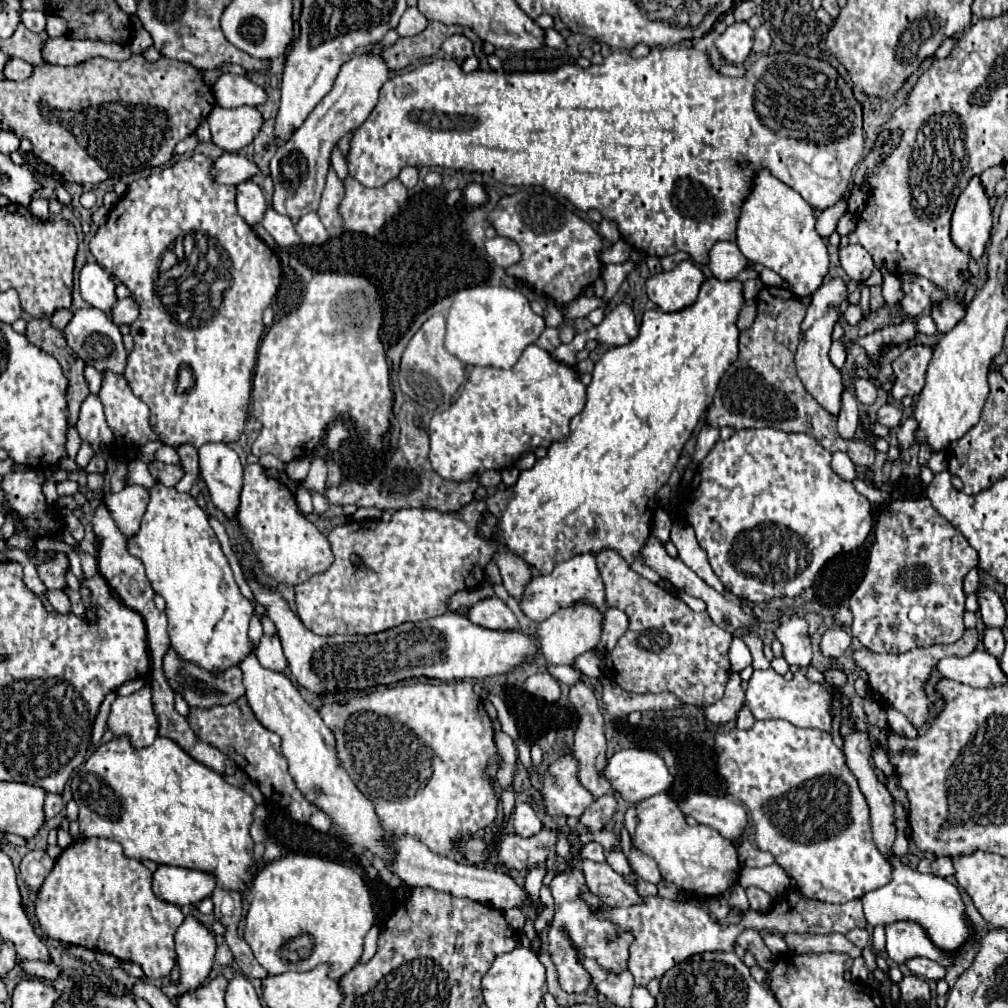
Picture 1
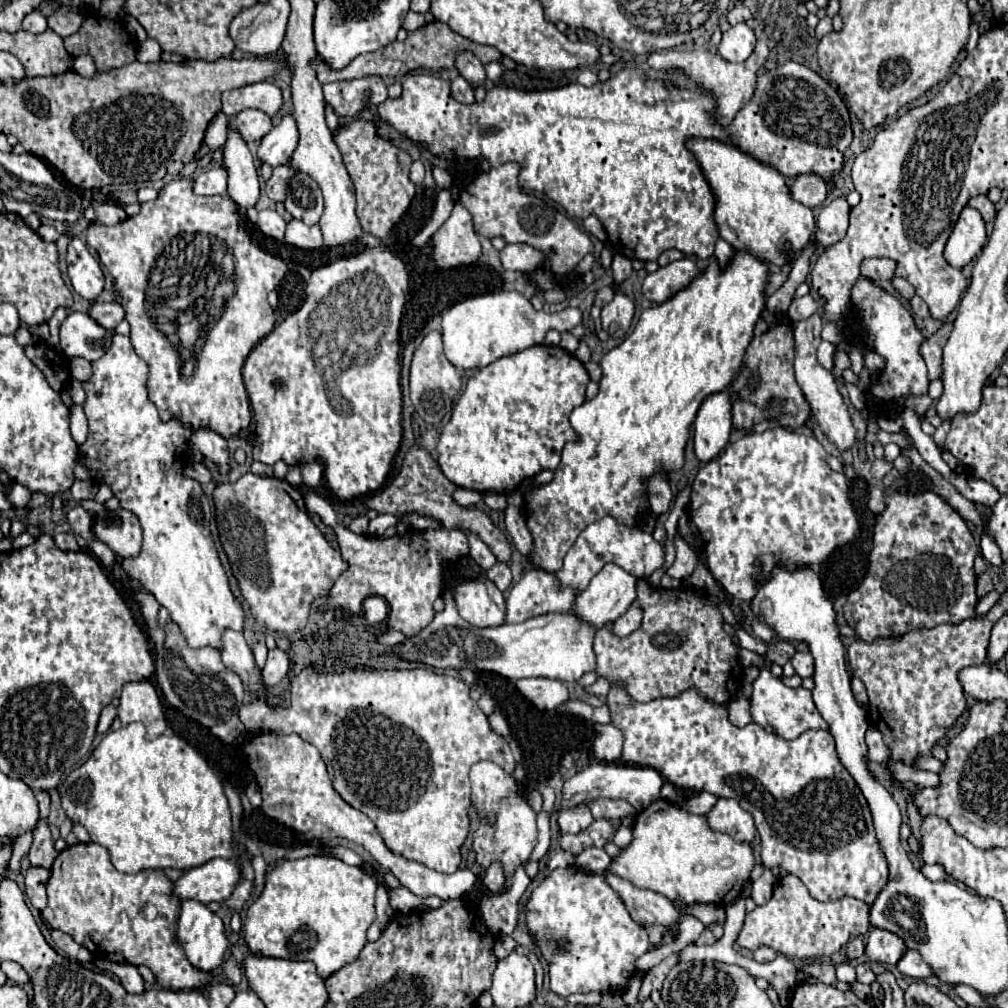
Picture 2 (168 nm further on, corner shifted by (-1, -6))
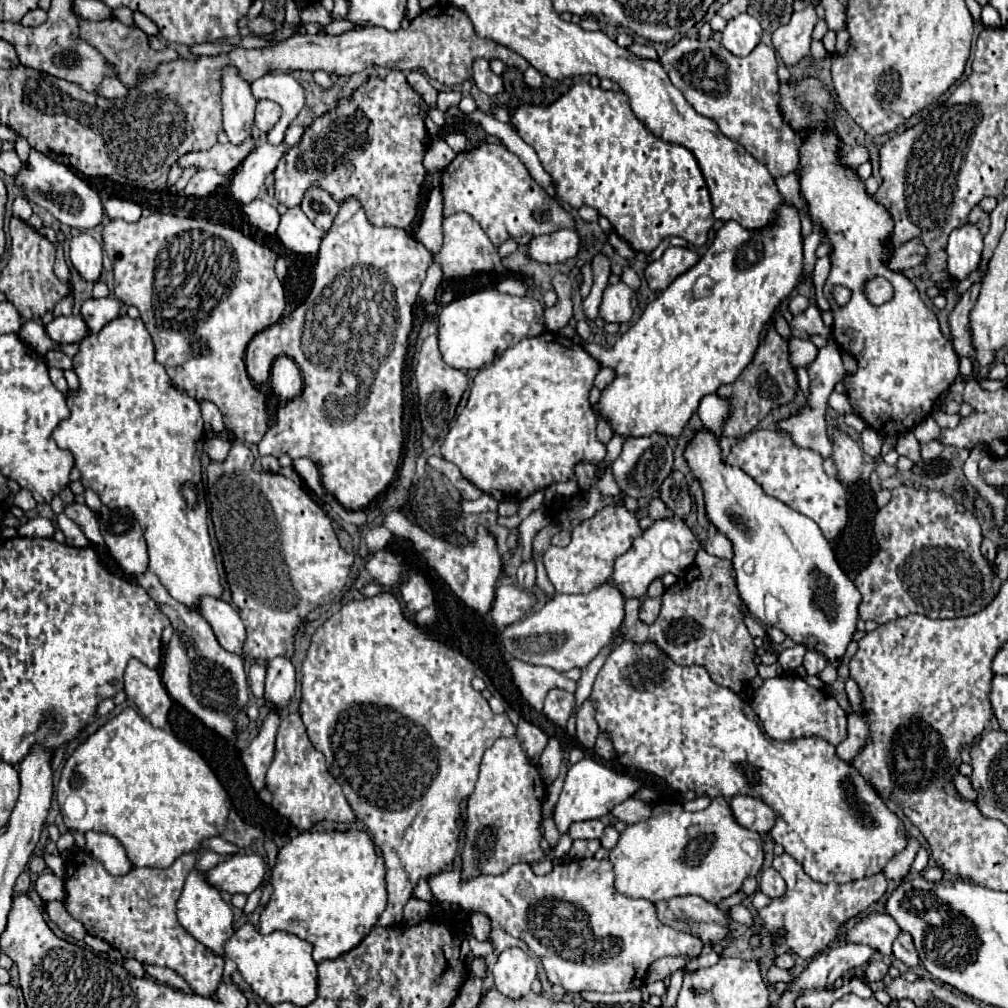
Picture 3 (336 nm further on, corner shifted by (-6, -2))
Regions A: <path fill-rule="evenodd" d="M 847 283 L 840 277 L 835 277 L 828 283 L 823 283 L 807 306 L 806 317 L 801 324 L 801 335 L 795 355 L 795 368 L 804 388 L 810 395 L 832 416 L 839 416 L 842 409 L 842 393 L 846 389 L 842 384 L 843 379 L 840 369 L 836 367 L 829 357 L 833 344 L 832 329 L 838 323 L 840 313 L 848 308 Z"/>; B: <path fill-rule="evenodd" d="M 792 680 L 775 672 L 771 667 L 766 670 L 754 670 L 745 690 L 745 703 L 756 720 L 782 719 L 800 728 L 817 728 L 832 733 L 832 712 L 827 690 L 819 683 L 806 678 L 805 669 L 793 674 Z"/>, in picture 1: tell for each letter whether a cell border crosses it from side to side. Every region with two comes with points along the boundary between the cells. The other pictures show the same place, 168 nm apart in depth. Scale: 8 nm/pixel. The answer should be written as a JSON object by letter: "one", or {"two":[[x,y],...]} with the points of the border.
{"A":"one","B":"one"}

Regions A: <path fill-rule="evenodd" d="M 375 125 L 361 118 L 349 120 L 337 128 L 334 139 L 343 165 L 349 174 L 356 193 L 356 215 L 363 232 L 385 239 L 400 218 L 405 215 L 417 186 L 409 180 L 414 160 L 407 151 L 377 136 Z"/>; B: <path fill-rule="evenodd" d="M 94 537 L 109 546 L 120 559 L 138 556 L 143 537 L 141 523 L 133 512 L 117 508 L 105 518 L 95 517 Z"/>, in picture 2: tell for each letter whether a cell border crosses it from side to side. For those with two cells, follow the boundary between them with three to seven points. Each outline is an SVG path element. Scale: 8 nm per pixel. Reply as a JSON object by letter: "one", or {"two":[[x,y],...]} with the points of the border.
{"A":"one","B":"one"}

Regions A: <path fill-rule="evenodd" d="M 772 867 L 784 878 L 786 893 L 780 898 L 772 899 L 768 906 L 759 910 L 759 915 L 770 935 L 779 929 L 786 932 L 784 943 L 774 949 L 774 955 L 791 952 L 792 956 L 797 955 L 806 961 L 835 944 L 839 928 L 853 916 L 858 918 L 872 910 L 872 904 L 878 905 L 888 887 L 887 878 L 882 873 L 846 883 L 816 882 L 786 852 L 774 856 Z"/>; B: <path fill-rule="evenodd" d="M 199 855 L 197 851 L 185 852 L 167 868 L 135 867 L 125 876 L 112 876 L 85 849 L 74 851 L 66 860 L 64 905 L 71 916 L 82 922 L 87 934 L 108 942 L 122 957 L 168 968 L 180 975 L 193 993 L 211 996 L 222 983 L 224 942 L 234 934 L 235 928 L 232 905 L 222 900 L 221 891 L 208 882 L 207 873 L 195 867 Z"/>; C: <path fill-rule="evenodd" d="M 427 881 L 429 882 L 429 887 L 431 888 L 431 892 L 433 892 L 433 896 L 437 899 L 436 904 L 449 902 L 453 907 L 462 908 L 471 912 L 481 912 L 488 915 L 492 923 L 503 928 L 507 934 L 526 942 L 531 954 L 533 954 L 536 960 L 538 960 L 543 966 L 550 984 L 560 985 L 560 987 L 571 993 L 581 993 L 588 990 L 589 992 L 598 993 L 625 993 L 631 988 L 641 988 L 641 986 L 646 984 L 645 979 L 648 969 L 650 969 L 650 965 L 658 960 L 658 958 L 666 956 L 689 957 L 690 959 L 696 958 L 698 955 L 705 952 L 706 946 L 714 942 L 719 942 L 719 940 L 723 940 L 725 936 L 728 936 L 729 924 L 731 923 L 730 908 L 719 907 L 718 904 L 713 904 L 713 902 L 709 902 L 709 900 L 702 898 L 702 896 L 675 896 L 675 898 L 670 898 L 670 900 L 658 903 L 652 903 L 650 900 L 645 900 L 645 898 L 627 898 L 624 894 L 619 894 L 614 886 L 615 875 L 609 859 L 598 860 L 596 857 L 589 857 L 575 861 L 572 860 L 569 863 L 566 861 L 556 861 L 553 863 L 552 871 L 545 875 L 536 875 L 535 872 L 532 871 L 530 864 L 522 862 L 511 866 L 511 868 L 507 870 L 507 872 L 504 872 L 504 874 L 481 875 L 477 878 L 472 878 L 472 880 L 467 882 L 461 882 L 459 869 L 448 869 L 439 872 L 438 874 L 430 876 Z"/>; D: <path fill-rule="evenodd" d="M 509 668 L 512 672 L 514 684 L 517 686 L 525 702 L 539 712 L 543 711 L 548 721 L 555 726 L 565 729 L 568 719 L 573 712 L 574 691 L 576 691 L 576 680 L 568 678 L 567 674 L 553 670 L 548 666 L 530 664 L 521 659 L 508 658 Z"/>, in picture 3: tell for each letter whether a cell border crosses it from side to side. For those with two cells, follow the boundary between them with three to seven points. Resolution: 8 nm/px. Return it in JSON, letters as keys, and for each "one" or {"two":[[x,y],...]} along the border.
{"A":"one","B":{"two":[[194,866],[186,874],[176,902],[176,918],[189,933],[223,957]]},"C":{"two":[[655,903],[657,917],[662,922],[678,931],[691,933],[706,945]]},"D":{"two":[[573,693],[553,686],[545,694],[542,705],[543,710]]}}

